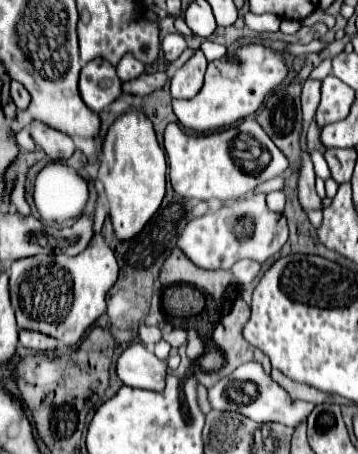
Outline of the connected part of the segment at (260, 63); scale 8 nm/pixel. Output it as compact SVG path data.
M248 45L236 51L236 57L242 61L242 65L228 63L226 57L208 63L208 71L204 77L204 85L198 91L196 97L184 101L184 99L172 99L174 113L178 121L198 133L218 131L230 125L236 125L240 119L254 115L264 99L286 79L288 67L282 61L282 53L262 47L262 45Z

